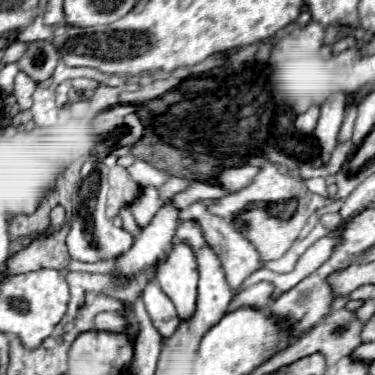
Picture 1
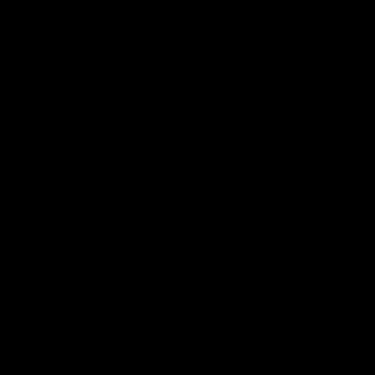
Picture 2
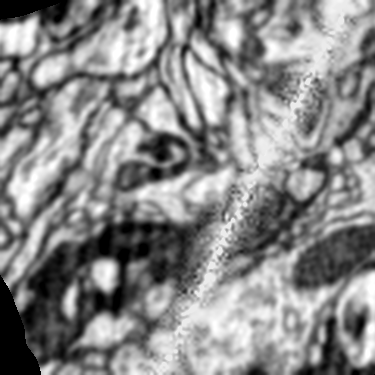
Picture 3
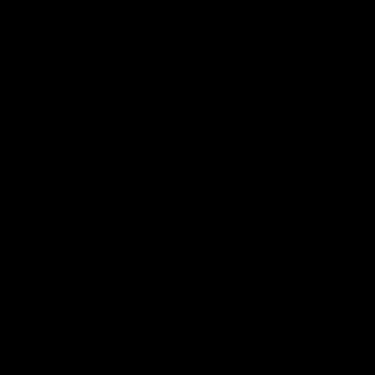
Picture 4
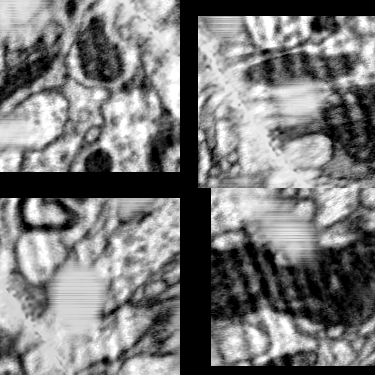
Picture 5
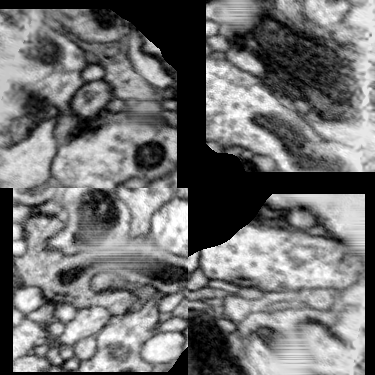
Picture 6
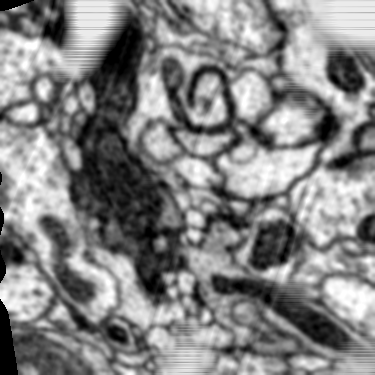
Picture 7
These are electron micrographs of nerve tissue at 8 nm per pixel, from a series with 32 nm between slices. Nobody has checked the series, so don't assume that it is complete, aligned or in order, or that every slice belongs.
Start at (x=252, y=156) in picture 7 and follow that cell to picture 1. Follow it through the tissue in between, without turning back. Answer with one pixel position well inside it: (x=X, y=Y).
(x=177, y=277)

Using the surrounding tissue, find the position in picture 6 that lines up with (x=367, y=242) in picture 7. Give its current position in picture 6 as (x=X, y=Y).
(x=146, y=172)

